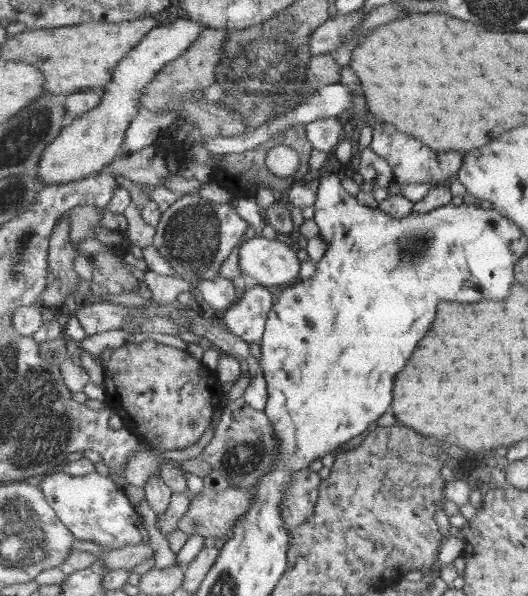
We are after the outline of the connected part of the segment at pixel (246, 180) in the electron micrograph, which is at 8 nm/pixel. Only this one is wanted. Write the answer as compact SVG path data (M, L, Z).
M282 133L274 136L247 155L230 153L217 156L212 181L229 190L233 198L256 197L258 191L274 185L274 173L268 169L266 158L268 151L282 141L282 138Z

